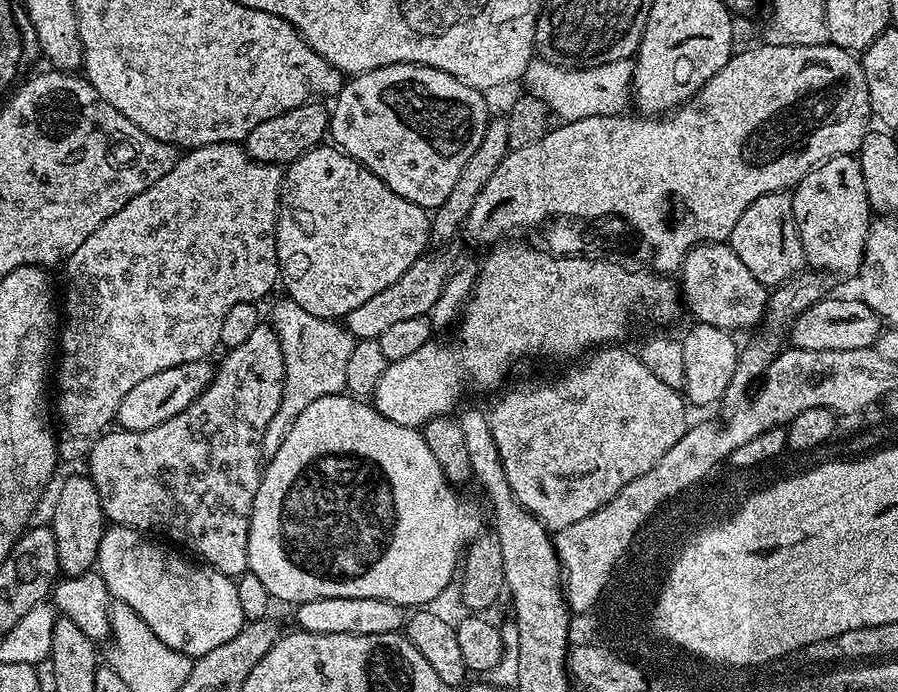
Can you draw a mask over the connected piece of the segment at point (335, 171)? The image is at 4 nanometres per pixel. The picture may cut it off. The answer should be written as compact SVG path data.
M324 147L311 148L310 151L303 152L297 160L293 160L291 164L287 165L284 172L284 183L280 185L280 212L276 216L276 253L280 263L279 283L282 288L284 284L285 290L288 291L285 292L287 299L298 302L298 306L302 306L302 310L310 310L310 314L314 314L318 318L339 321L341 318L346 318L350 314L350 310L362 306L362 302L374 298L374 294L378 294L378 290L386 290L386 286L398 282L398 278L402 278L402 274L406 274L406 270L410 270L412 263L425 255L427 248L424 247L430 244L430 216L425 209L402 198L402 194L394 194L394 190L390 190L390 186L386 186L386 182L382 182L382 178L378 178L370 170L366 170L366 166L362 166L339 148Z

